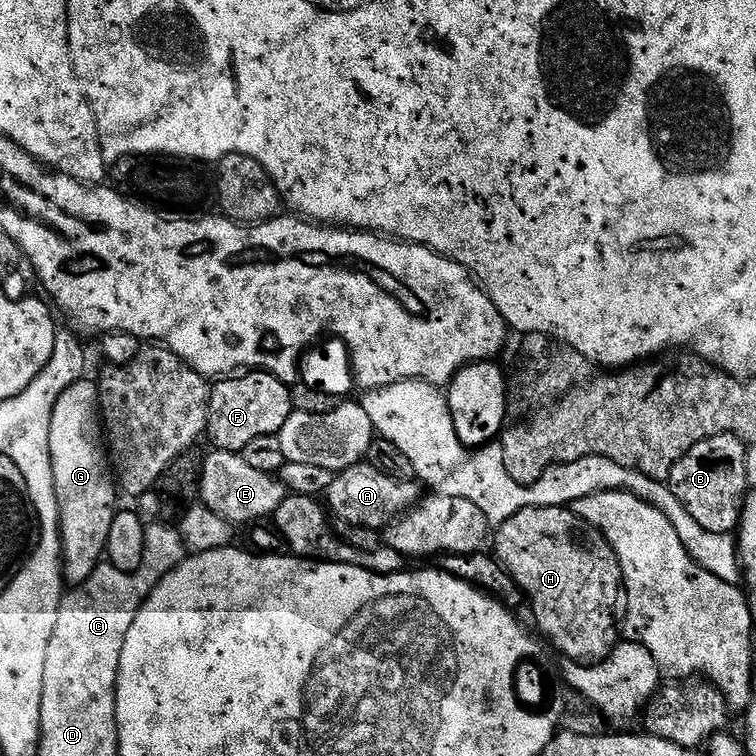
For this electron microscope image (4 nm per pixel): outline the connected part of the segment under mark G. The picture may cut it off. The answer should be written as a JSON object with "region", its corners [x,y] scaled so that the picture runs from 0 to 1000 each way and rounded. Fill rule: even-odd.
{"region":[[[110,500],[102,504],[106,513],[95,508],[83,515],[66,556],[66,611],[74,627],[85,680],[85,716],[79,718],[82,761],[95,775],[111,774],[139,739],[140,728],[130,728],[124,717],[119,717],[119,683],[132,685],[132,667],[138,669],[138,661],[156,659],[155,636],[146,623],[146,608],[140,602],[140,582],[136,575],[132,578],[135,545],[132,540],[122,545],[123,513],[116,513],[120,504]],[[95,540],[106,540],[106,545],[95,550]]]}

